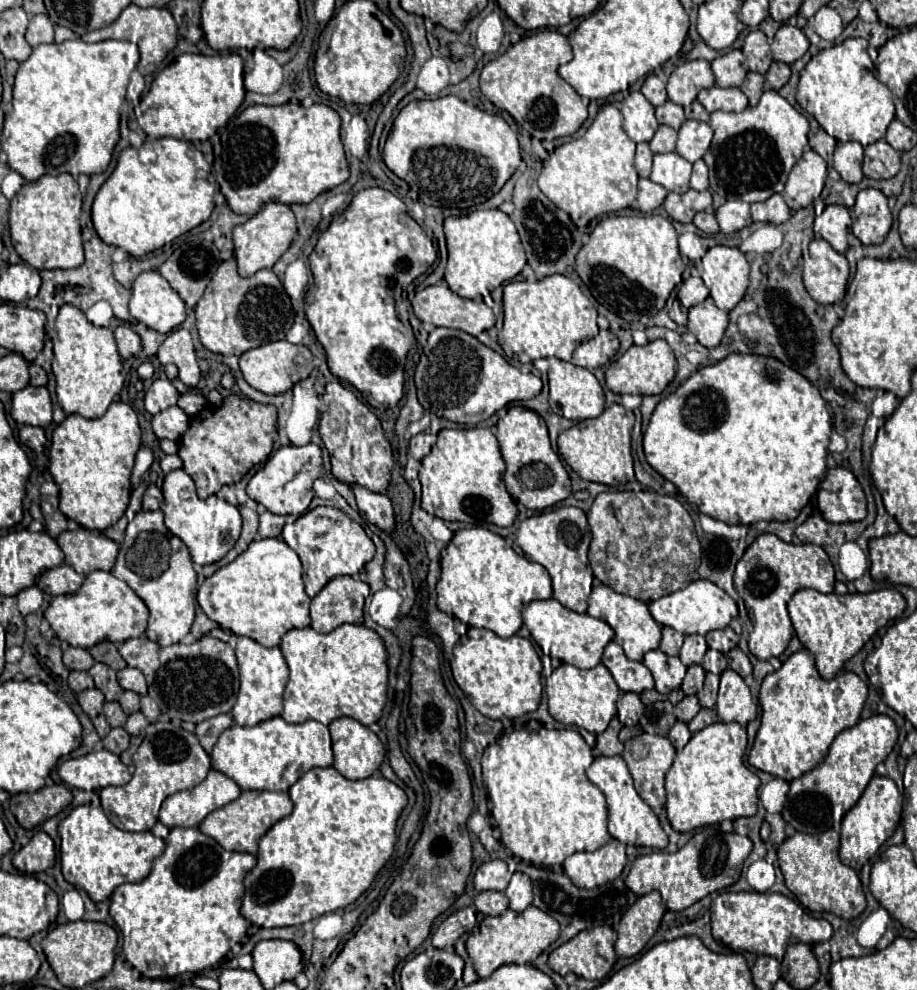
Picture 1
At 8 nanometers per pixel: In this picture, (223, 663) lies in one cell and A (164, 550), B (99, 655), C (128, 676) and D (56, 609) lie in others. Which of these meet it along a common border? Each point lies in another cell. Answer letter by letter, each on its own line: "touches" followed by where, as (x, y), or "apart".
A: touches (159, 644)
B: touches (119, 652)
C: touches (143, 675)
D: touches (131, 637)

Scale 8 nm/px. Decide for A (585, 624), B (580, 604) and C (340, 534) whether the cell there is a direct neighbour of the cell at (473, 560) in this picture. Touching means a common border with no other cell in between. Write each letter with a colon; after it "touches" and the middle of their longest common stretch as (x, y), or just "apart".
A: touches (529, 603)
B: touches (543, 567)
C: apart

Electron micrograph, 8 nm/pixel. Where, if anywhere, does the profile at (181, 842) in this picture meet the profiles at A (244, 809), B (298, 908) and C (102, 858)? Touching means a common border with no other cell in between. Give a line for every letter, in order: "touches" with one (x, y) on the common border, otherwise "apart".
A: touches (221, 845)
B: touches (244, 891)
C: touches (144, 877)

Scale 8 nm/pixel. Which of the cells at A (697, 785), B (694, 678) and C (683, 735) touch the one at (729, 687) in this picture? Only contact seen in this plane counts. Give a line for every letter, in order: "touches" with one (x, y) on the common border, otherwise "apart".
A: touches (733, 721)
B: apart
C: apart

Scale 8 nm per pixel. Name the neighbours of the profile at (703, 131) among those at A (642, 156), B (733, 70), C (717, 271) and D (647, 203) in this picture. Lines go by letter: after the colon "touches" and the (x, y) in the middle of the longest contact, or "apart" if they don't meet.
A: apart
B: apart
C: apart
D: apart

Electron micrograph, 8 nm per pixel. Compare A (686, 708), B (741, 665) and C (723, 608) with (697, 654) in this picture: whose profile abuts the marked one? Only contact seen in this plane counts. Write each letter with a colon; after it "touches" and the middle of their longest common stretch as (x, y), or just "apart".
A: apart
B: apart
C: touches (695, 633)

